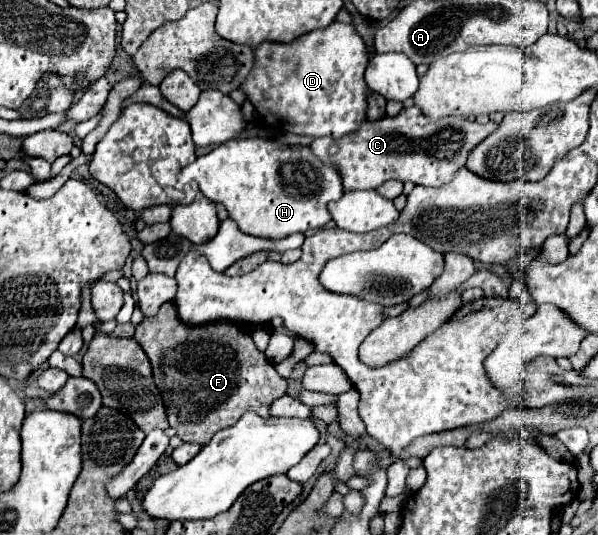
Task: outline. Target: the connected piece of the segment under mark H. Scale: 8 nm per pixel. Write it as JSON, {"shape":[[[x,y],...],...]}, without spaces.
{"shape":[[[260,137],[234,139],[214,147],[188,165],[188,175],[200,185],[204,197],[226,207],[240,231],[268,239],[324,227],[332,219],[326,205],[344,193],[338,169],[318,161],[308,147],[290,147]]]}

